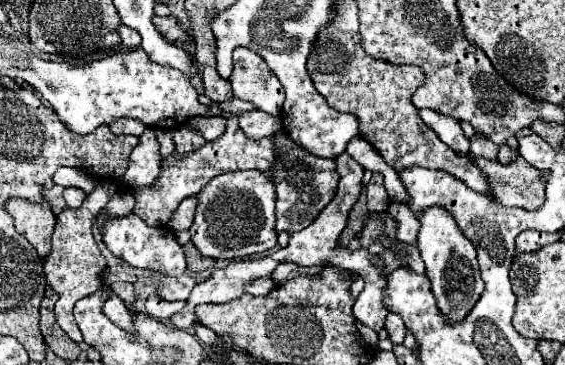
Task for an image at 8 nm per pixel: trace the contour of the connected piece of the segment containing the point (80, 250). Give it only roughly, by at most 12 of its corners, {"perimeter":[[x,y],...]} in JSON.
{"perimeter":[[101,183],[57,215],[45,279],[57,323],[81,343],[75,303],[105,289],[93,219],[117,193]]}

